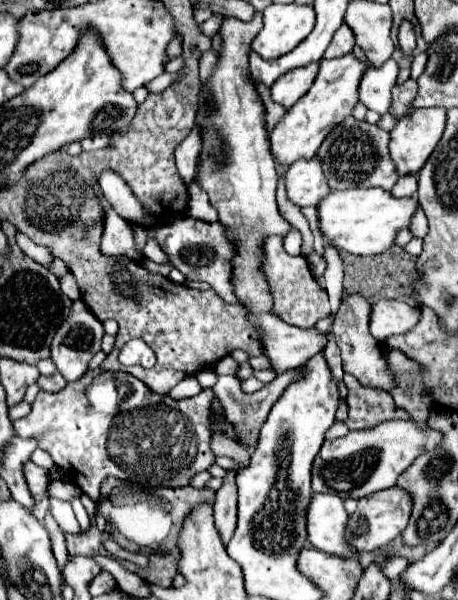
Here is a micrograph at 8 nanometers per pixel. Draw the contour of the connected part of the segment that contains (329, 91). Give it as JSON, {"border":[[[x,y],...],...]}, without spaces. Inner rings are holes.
{"border":[[[348,53],[340,59],[322,59],[320,69],[316,75],[314,85],[298,103],[288,109],[288,113],[280,119],[280,123],[274,127],[270,141],[272,141],[272,153],[282,165],[292,165],[298,159],[310,159],[318,153],[318,147],[326,139],[326,135],[342,123],[342,119],[350,117],[354,107],[358,105],[358,85],[366,73],[368,65],[362,63],[362,59],[354,57],[354,53]]]}

